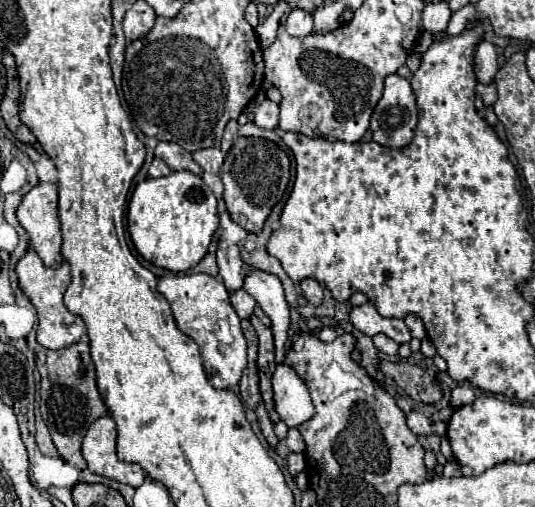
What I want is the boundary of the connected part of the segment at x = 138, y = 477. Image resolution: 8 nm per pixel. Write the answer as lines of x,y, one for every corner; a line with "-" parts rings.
109,415
93,421
83,439
83,457
91,473
115,479
119,483
139,487
145,481
145,473
135,463
123,463
115,455
115,421

